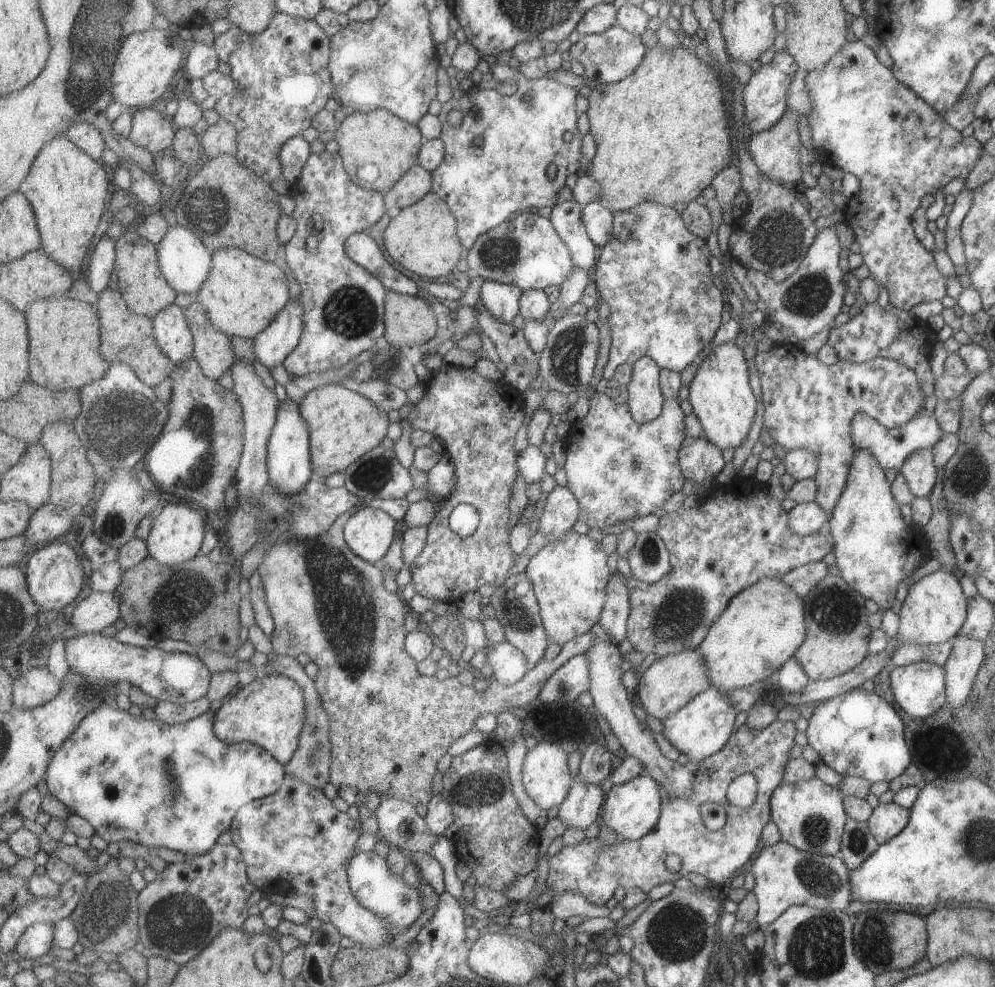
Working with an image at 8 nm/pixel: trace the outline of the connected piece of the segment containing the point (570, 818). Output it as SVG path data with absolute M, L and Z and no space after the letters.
M576 777L576 781L568 798L560 806L559 817L569 827L588 830L588 826L602 813L606 800L606 791L600 785L583 781Z

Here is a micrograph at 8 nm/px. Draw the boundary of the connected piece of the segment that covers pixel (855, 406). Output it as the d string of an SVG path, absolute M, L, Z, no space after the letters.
M790 343L775 344L771 350L756 353L756 366L759 372L759 378L761 380L761 389L763 392L763 402L764 402L764 422L763 429L760 433L760 440L765 446L776 446L779 444L787 449L789 448L801 448L806 447L813 450L818 457L818 470L815 474L815 479L817 482L817 495L815 501L821 506L821 509L825 510L825 513L829 514L831 517L831 512L834 506L836 506L838 497L841 495L843 488L845 487L848 471L855 455L856 448L853 444L853 438L851 435L851 424L856 413L860 413L862 408L876 408L876 414L878 414L878 422L885 425L887 429L897 427L898 425L906 424L922 407L923 407L923 394L921 390L920 380L916 376L914 370L906 368L902 363L896 362L892 359L883 359L882 357L876 357L871 361L866 361L865 363L849 363L846 361L836 361L830 366L822 364L817 355L808 354L801 348L801 346L792 346Z

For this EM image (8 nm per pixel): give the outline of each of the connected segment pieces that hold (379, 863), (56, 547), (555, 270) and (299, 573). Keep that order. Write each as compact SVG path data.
M374 851L356 854L349 866L349 879L359 901L366 908L372 909L386 919L396 931L402 927L406 927L408 930L424 912L422 894L418 892L418 887L412 887L402 878L402 875L394 873L389 859L382 858Z
M57 540L34 553L27 564L26 572L34 600L43 610L50 612L52 610L63 612L66 606L76 605L78 596L84 592L88 583L82 556L70 544L60 543Z
M530 210L483 234L467 252L466 259L472 273L477 273L486 280L513 282L525 291L530 289L546 291L552 285L562 287L568 274L573 273L574 268L578 267L570 247L552 219L544 218Z
M362 499L355 509L345 512L337 521L334 527L323 535L320 539L309 539L308 541L302 541L295 537L290 537L288 534L280 536L275 543L275 546L269 549L260 565L264 565L268 570L268 574L262 577L264 586L266 588L267 603L270 608L270 612L274 616L276 627L273 636L273 643L276 650L282 655L288 655L289 657L297 657L305 652L308 654L318 666L320 666L320 673L318 677L318 686L320 692L323 694L325 709L331 714L331 738L333 740L333 767L331 782L339 787L351 786L358 792L377 792L382 796L392 796L400 799L408 799L412 801L417 807L424 804L428 806L434 795L434 778L438 776L438 764L440 760L448 754L448 750L454 746L456 740L460 740L462 736L466 736L468 732L472 732L477 729L478 719L484 713L496 713L505 712L513 706L519 712L520 707L530 704L533 700L536 700L543 693L544 687L548 684L549 678L563 665L566 664L571 658L576 655L587 653L588 650L594 645L596 634L588 632L588 634L582 634L578 639L571 640L570 643L565 644L562 654L556 660L549 661L548 659L542 659L535 667L532 667L531 671L518 683L512 686L504 685L498 680L489 680L488 690L482 695L473 685L466 685L460 682L460 678L450 677L445 681L438 680L435 677L422 676L420 670L418 670L418 661L415 660L415 656L412 656L411 652L406 650L406 638L408 638L409 632L406 630L406 614L408 614L408 606L406 602L402 600L402 595L393 593L388 590L386 584L386 577L384 568L379 564L367 561L362 558L348 542L345 534L345 528L350 522L350 519L359 513L362 509L369 506L368 499Z

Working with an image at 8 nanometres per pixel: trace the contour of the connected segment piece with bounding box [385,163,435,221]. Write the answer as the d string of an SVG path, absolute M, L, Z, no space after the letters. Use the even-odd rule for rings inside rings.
M421 163L415 164L385 195L388 216L391 220L400 216L406 208L414 206L434 188L434 173Z

